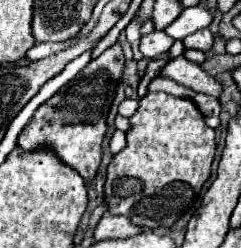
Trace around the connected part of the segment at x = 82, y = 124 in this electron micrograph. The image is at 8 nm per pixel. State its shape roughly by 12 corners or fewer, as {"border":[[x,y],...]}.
{"border":[[119,43],[35,111],[25,151],[89,183],[125,57]]}

